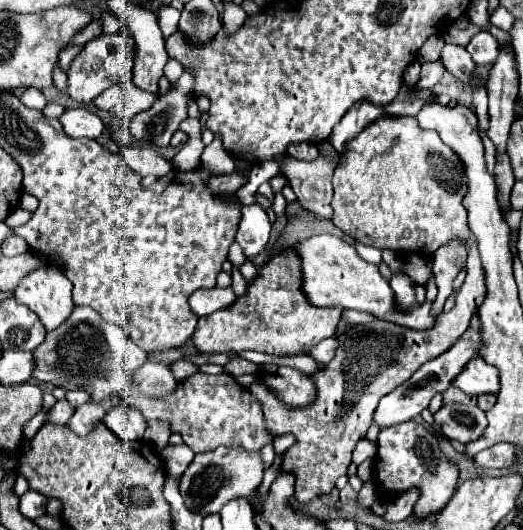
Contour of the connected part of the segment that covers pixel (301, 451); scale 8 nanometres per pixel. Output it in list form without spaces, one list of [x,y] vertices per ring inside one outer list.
[[[468,243],[468,261],[466,261],[466,281],[456,297],[456,305],[440,315],[440,323],[432,331],[410,331],[388,321],[372,321],[366,325],[348,327],[336,337],[338,347],[334,359],[322,369],[314,371],[312,383],[316,387],[314,403],[306,407],[286,405],[276,391],[264,387],[260,377],[254,377],[254,383],[248,387],[250,393],[260,401],[264,411],[266,429],[272,437],[292,433],[296,443],[282,455],[284,471],[296,475],[296,499],[308,503],[318,495],[326,495],[334,489],[336,479],[346,475],[348,465],[352,463],[350,455],[360,439],[366,437],[368,427],[372,425],[372,413],[380,397],[384,397],[392,387],[398,387],[426,361],[444,353],[458,337],[468,329],[472,311],[478,311],[480,301],[484,299],[484,271],[480,267],[480,257],[476,243]]]

